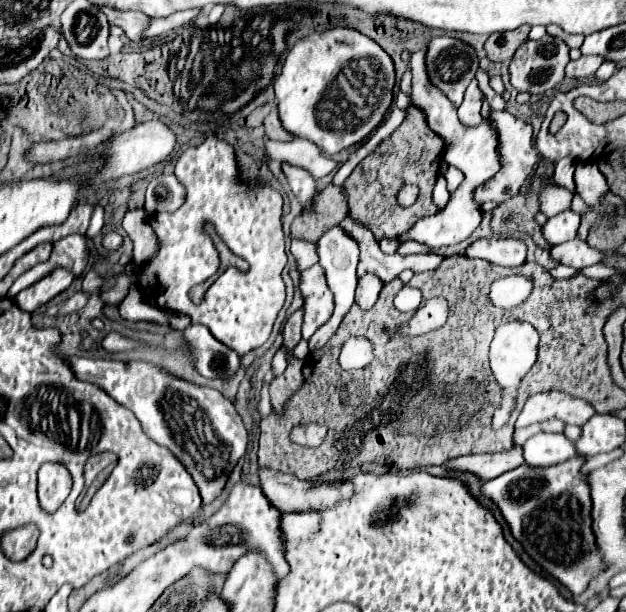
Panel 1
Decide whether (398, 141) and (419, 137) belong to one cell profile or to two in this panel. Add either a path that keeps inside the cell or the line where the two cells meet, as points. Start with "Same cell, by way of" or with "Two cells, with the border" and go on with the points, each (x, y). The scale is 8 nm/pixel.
Same cell, by way of (408, 136)

